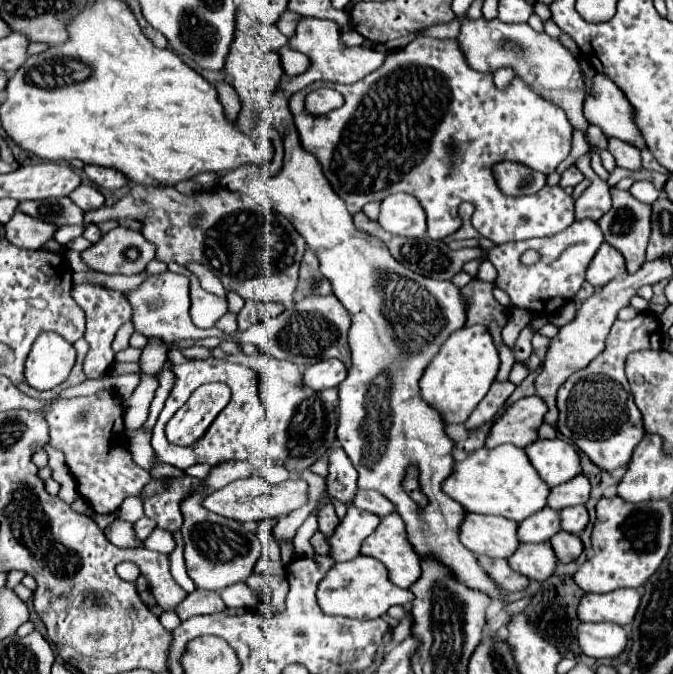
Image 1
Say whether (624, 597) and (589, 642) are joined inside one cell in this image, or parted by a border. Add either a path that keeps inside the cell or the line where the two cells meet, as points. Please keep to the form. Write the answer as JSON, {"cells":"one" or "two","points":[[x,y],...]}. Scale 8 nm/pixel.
{"cells":"two","points":[[581,623],[589,623],[591,621],[596,621],[597,623],[611,622],[614,624],[622,625],[624,627]]}

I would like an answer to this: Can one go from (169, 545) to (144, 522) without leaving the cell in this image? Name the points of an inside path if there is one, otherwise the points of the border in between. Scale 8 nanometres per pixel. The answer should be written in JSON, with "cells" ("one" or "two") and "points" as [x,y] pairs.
{"cells":"two","points":[[143,544],[143,542],[150,536],[150,534],[152,534],[152,532],[157,527]]}

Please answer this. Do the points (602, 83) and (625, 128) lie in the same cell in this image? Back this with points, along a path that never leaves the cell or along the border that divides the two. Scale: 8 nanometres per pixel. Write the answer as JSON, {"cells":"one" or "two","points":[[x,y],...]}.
{"cells":"one","points":[[615,116]]}

